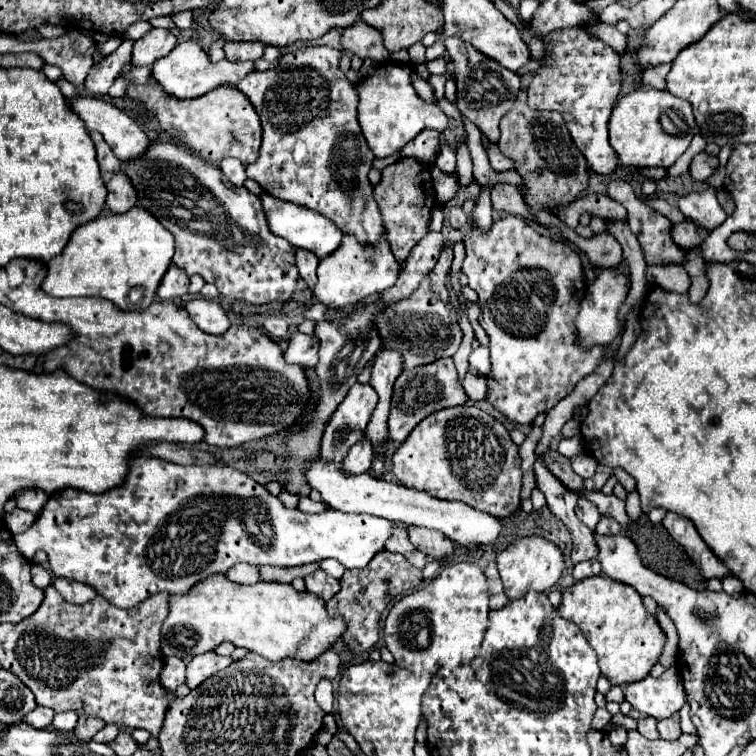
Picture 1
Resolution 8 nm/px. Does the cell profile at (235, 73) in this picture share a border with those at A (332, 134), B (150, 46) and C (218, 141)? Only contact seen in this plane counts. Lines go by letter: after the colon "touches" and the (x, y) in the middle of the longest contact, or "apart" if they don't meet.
A: touches (243, 77)
B: touches (165, 55)
C: touches (183, 98)

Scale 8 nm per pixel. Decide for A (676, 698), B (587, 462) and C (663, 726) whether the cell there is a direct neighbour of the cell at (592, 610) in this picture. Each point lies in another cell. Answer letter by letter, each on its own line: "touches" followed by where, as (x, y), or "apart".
A: touches (636, 681)
B: apart
C: apart

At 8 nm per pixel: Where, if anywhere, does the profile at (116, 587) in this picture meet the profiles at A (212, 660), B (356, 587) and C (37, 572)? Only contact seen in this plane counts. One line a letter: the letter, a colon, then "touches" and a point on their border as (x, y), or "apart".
A: apart
B: touches (367, 565)
C: touches (50, 570)

